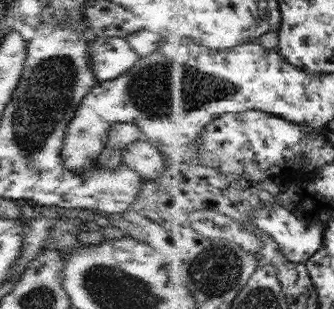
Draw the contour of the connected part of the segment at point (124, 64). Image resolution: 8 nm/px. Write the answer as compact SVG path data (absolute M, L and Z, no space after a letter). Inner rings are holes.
M99 37L91 44L91 69L97 80L114 80L130 70L140 58L124 38Z

